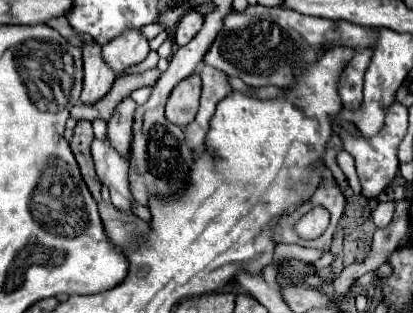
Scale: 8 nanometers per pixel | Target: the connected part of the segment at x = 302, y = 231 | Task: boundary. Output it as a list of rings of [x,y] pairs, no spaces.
[[[315,207],[295,223],[293,231],[301,239],[317,239],[325,233],[327,227],[329,227],[329,211],[323,207]]]

